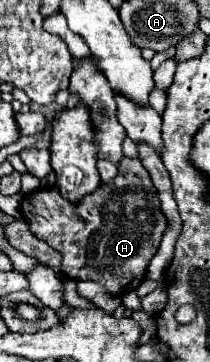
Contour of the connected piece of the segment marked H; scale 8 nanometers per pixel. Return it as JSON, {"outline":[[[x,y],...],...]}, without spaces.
{"outline":[[[128,157],[118,163],[118,175],[110,185],[98,185],[98,189],[82,197],[80,203],[66,201],[56,185],[40,187],[24,195],[20,213],[32,233],[62,255],[62,273],[66,277],[96,281],[116,297],[134,291],[142,283],[168,225],[160,211],[158,191],[142,167],[142,161]]]}

